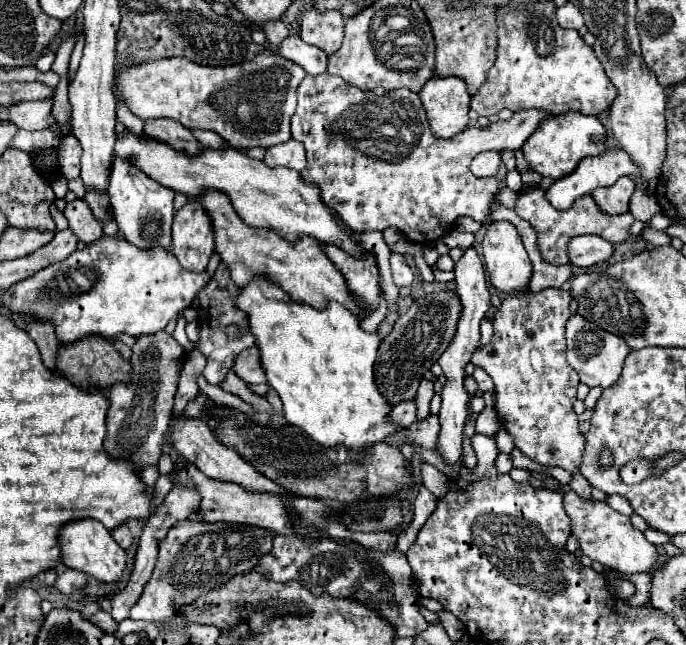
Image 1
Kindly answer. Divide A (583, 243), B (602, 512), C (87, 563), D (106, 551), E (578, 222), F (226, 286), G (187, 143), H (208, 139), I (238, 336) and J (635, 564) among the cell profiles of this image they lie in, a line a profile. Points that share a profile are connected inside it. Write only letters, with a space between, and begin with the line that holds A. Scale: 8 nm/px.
A
B J
C D
E
F I
G
H

